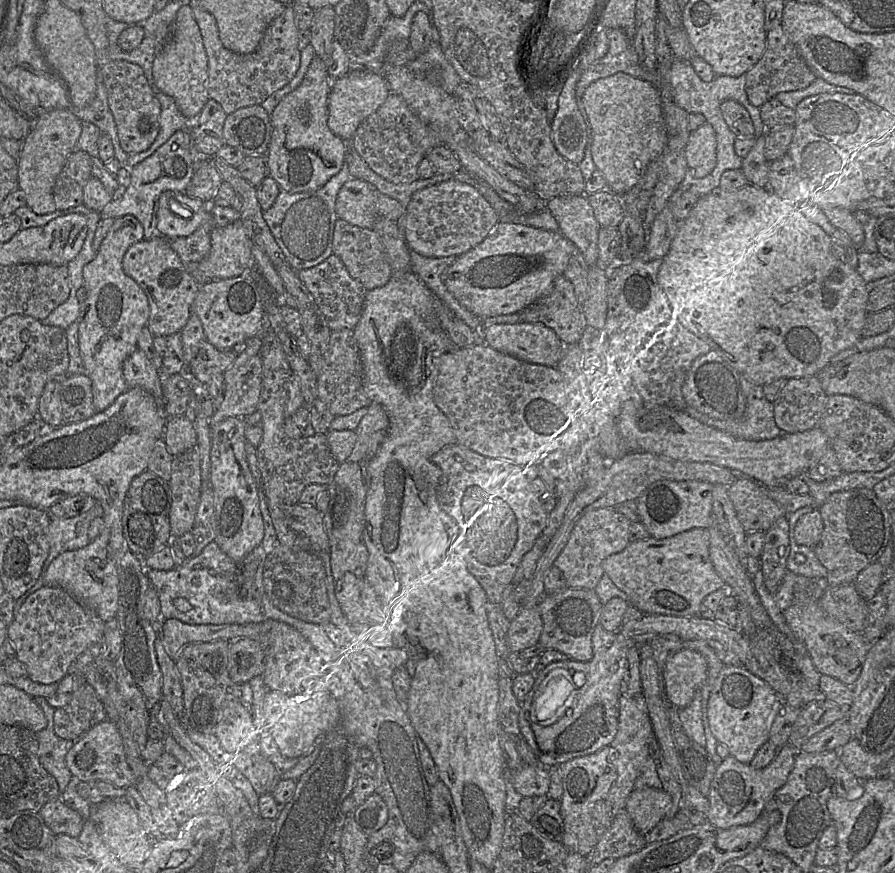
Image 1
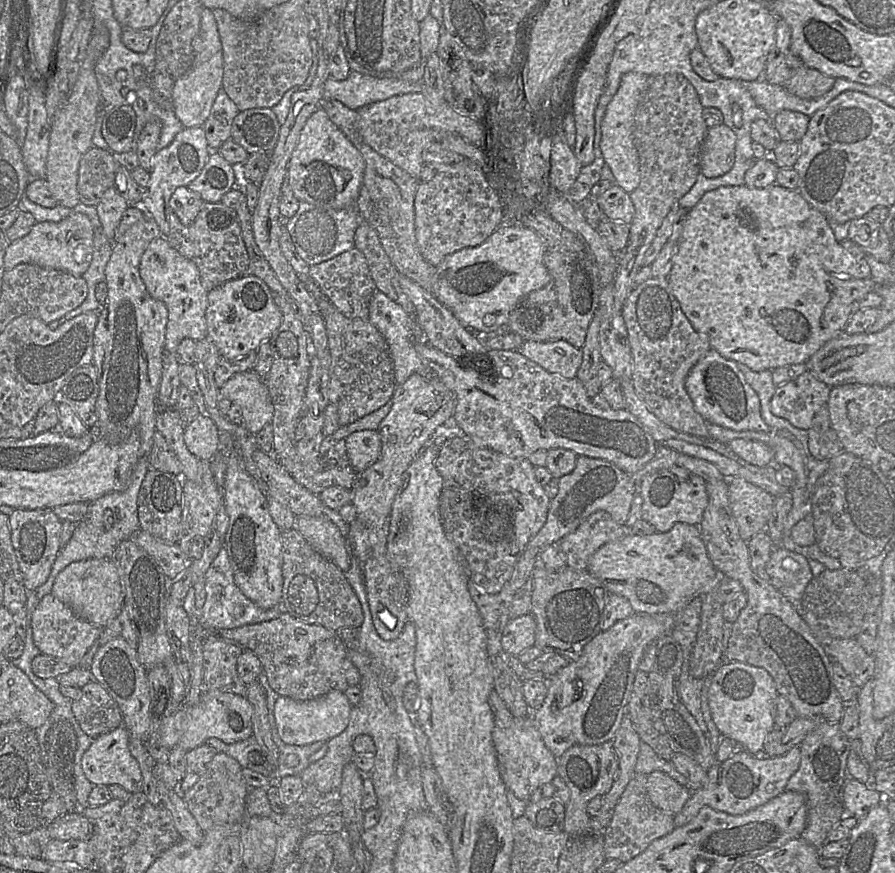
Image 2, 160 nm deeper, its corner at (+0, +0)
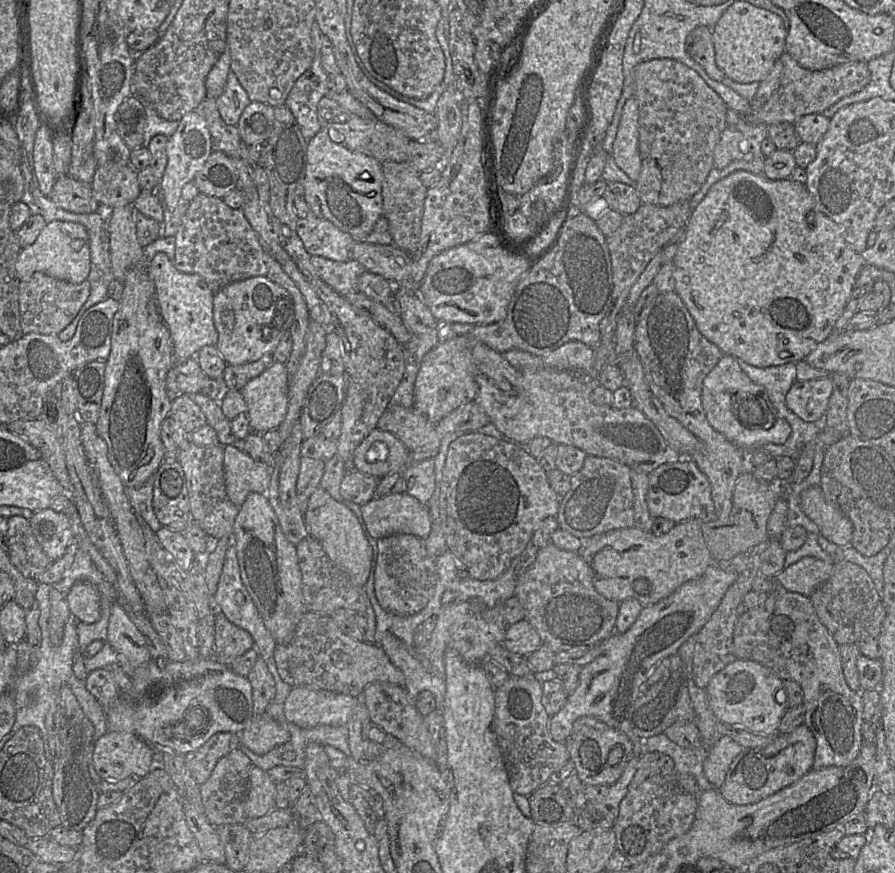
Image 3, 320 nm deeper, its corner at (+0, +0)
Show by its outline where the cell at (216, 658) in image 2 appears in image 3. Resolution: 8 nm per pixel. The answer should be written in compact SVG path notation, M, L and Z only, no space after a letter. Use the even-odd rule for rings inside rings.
M216 611L214 659L227 667L239 656L254 648L249 632L231 623L226 616Z

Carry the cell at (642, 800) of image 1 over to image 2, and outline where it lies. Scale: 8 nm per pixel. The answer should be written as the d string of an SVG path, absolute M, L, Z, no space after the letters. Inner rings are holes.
M654 771L648 775L646 791L655 807L672 815L680 812L691 796L687 786L661 771Z

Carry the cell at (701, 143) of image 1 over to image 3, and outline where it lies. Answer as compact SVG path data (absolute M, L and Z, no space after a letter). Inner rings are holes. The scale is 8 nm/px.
M727 126L715 146L713 168L722 169L732 161L743 159L747 151L749 145L740 130Z

